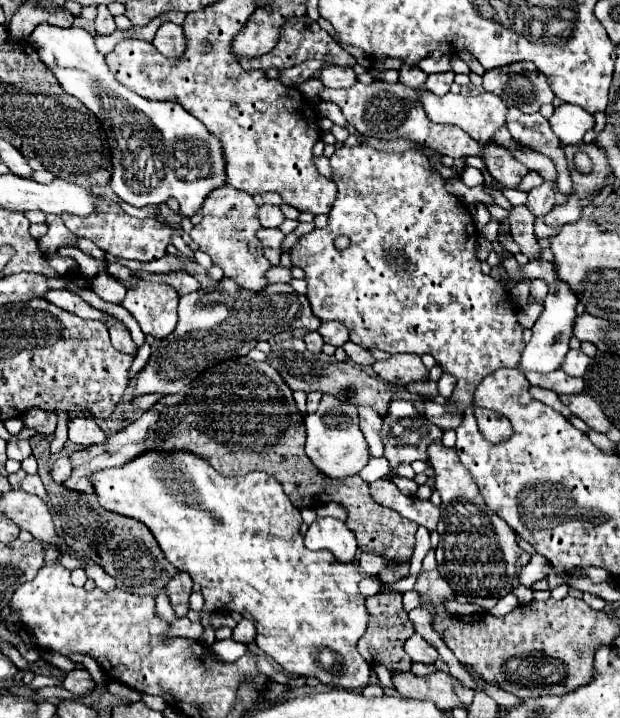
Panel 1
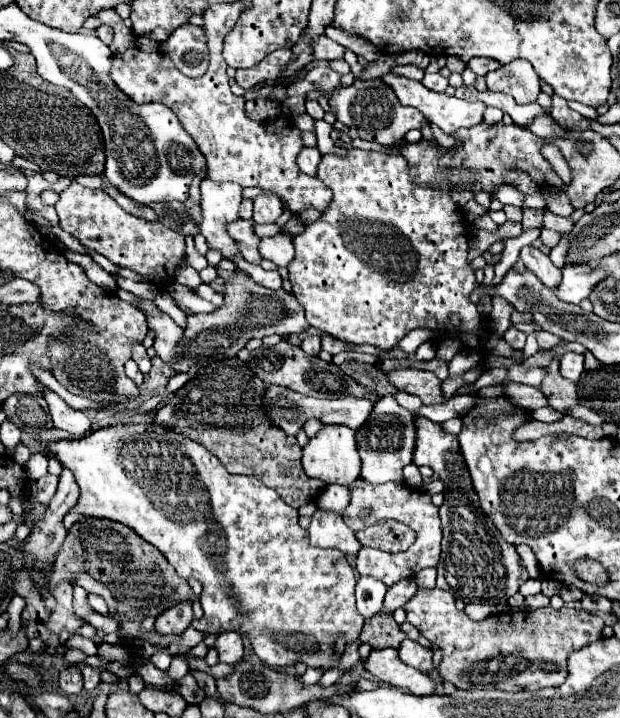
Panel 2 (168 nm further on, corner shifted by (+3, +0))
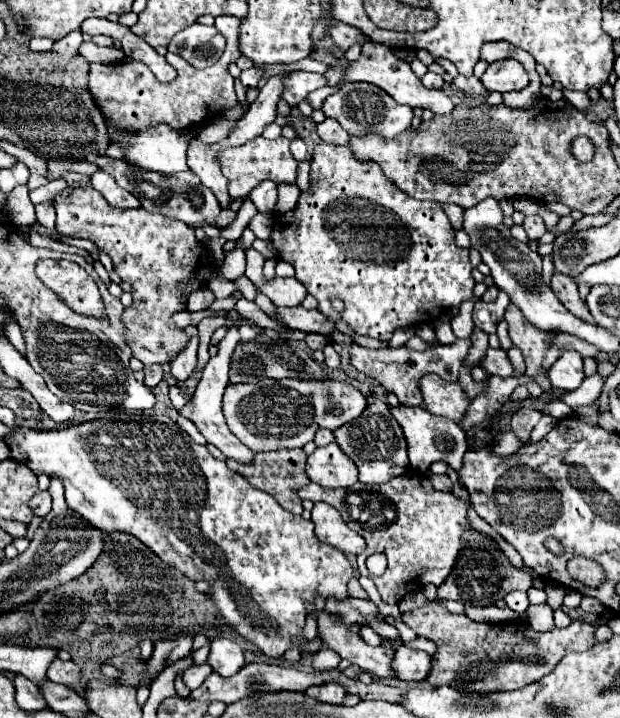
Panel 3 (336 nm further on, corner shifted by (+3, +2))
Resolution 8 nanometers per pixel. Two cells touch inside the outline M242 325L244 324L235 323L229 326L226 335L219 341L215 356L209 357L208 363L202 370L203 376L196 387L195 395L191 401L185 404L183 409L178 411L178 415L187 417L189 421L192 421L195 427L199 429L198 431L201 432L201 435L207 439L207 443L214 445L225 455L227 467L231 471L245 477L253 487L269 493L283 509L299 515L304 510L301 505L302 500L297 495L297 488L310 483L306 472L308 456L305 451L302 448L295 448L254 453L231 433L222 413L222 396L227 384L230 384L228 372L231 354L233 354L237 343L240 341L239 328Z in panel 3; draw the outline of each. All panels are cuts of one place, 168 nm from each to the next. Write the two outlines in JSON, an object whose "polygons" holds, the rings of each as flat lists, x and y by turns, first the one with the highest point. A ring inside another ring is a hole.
{"polygons":[[[235,323,229,326,229,329,219,341,215,356,210,356,208,363,202,370,202,378,198,383,195,395,191,401,185,404,183,409,178,411,181,417,187,417,192,421,201,432,201,435,207,439,207,443,214,445,223,455,228,459,233,459,241,464,250,464,254,461,254,451,250,451,249,447,243,445,233,433,229,430,225,421,225,416,222,413,222,396,225,392,227,384,230,384,228,376,231,354,235,350,237,343,240,341,239,328,244,325,243,323]],[[302,448,281,449,277,451,268,451,254,453,254,461,250,464,241,464,233,459,226,459,226,464,231,471,241,475,247,479,253,487,269,493,273,496,277,503,287,511,299,515,302,513,303,507,297,488,303,487,310,483,306,472,306,462,308,456]]]}

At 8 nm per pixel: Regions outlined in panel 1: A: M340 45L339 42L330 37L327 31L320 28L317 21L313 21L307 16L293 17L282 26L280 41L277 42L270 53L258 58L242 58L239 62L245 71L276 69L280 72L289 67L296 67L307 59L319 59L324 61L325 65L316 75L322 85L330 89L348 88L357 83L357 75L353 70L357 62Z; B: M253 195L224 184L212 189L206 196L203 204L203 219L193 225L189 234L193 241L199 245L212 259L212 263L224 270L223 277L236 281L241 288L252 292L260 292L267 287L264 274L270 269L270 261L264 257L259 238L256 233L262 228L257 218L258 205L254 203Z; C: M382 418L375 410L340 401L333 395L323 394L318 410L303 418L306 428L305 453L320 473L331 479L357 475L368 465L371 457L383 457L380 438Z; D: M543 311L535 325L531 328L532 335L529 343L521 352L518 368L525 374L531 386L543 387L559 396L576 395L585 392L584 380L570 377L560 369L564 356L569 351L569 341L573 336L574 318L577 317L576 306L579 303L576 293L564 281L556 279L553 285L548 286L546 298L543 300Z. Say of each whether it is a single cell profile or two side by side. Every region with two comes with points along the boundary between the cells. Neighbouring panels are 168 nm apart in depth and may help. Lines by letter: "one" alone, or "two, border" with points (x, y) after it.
A: two, border (325, 66), (327, 64), (340, 64), (352, 68)
B: one
C: two, border (358, 406), (358, 426), (367, 444), (368, 453), (371, 456)
D: two, border (559, 368), (546, 372), (527, 371), (524, 373)

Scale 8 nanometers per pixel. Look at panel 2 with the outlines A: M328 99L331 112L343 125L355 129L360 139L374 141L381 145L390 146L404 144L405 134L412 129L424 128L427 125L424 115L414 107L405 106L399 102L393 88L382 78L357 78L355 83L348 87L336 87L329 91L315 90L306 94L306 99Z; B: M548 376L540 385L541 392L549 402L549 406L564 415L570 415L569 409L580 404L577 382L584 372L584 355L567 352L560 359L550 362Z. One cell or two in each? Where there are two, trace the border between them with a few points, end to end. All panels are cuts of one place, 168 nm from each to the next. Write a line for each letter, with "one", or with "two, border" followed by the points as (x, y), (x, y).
A: one
B: two, border (560, 359), (559, 372), (576, 384)

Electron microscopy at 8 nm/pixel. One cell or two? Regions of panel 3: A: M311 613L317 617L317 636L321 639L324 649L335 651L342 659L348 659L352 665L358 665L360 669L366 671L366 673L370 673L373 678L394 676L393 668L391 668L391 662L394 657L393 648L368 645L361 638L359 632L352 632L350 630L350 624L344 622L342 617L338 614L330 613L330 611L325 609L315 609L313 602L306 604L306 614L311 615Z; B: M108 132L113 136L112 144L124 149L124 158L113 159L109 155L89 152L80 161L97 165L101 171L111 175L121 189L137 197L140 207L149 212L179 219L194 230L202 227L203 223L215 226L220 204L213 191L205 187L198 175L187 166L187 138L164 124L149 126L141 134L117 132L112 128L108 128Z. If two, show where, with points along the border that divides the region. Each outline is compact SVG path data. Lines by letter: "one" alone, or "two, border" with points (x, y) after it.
A: one
B: two, border (123, 158), (128, 159), (141, 168), (163, 174), (172, 174), (186, 168), (188, 169)

